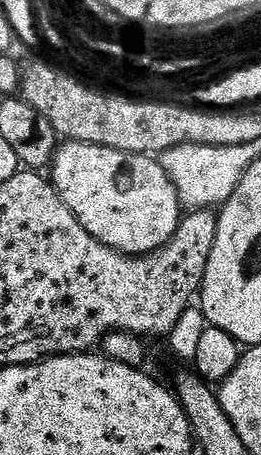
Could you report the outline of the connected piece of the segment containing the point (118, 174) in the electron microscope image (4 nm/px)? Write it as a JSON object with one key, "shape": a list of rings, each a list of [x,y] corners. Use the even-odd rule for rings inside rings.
{"shape":[[[63,141],[59,145],[58,150],[54,153],[52,163],[52,181],[58,195],[62,198],[62,203],[69,208],[76,216],[76,220],[89,232],[93,238],[100,240],[108,248],[119,250],[121,254],[150,254],[154,250],[158,250],[170,239],[176,232],[180,219],[184,214],[184,207],[178,200],[178,193],[172,184],[172,180],[168,176],[168,172],[164,172],[161,161],[157,157],[149,154],[129,154],[128,152],[120,152],[112,148],[104,148],[96,144],[84,144],[83,142]]]}

